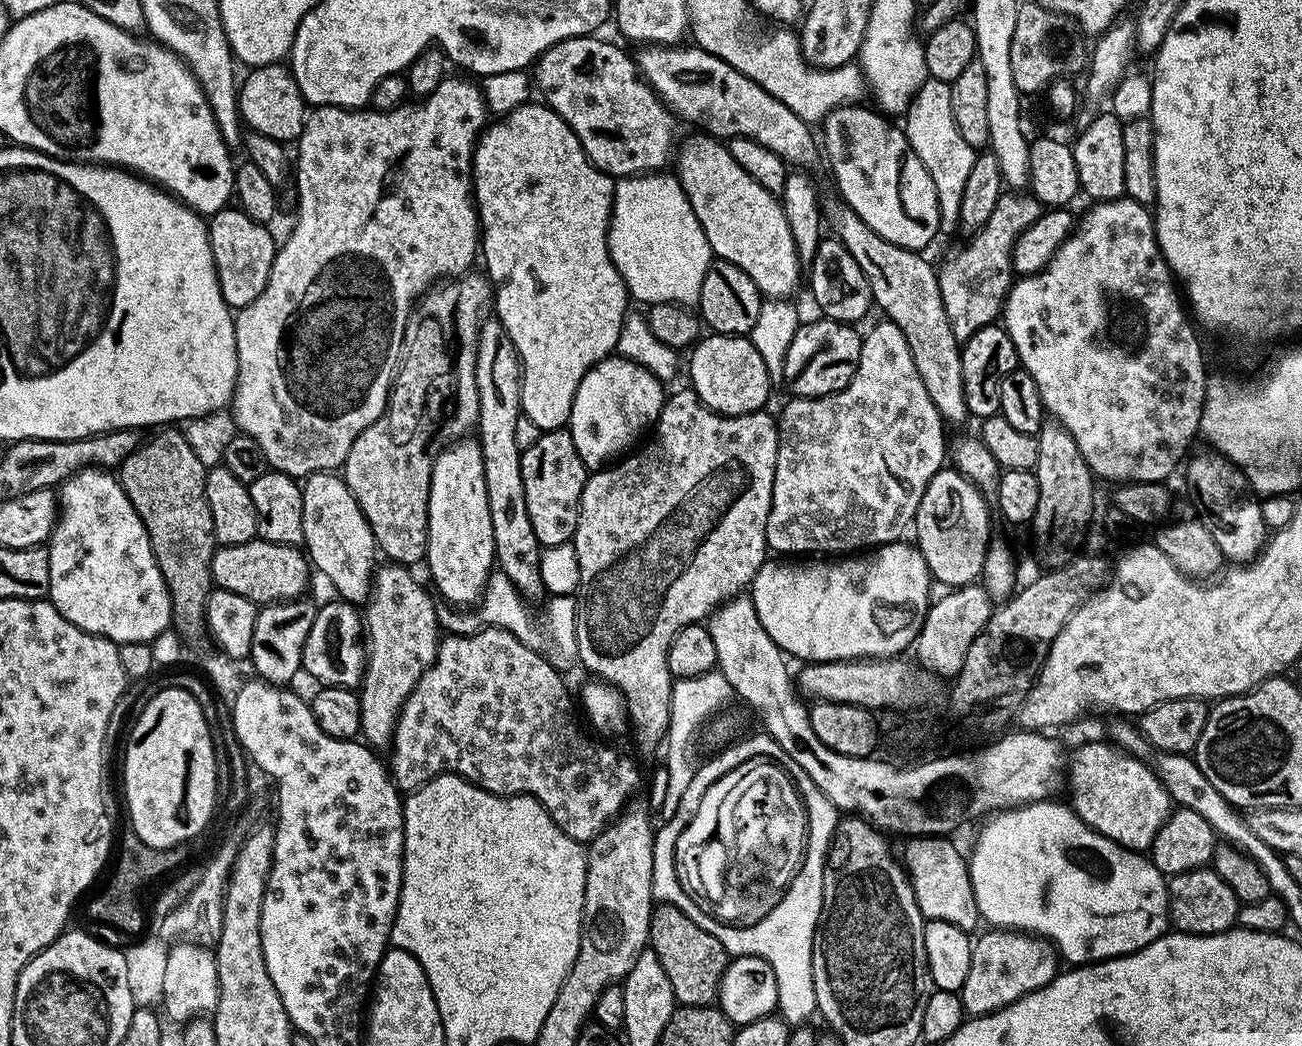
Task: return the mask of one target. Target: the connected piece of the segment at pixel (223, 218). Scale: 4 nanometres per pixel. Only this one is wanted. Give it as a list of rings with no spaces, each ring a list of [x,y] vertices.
[[[226,206],[222,211],[215,212],[207,221],[207,226],[222,298],[233,310],[250,306],[250,302],[254,302],[254,298],[258,298],[268,285],[272,263],[278,251],[277,237],[236,206]]]

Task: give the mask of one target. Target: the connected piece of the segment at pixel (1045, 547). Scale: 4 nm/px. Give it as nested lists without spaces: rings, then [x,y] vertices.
[[[1046,422],[1040,428],[1040,435],[1036,437],[1038,442],[1038,462],[1034,469],[1038,478],[1038,510],[1034,514],[1030,525],[1031,531],[1036,531],[1036,548],[1044,552],[1044,560],[1049,569],[1059,568],[1068,563],[1070,553],[1068,547],[1083,534],[1092,520],[1092,507],[1096,504],[1096,496],[1092,493],[1094,477],[1086,458],[1082,458],[1082,450],[1078,450],[1078,442],[1074,442],[1071,434],[1060,424]]]

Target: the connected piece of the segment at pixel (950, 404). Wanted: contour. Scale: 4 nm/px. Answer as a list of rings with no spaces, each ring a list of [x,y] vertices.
[[[840,206],[833,214],[831,235],[840,240],[842,246],[850,250],[854,262],[862,266],[862,274],[866,274],[875,307],[880,307],[883,315],[893,320],[902,334],[906,334],[914,366],[918,366],[918,374],[934,406],[940,411],[940,417],[949,425],[967,421],[969,414],[962,386],[960,348],[942,306],[934,264],[923,260],[919,251],[886,242],[886,238],[874,234],[874,230],[870,230],[870,226],[858,218],[856,211],[847,206]]]

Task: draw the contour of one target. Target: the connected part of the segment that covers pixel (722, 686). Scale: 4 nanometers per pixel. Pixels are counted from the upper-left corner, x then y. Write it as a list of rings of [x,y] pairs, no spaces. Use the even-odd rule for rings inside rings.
[[[718,670],[696,675],[694,678],[675,679],[671,692],[671,718],[665,732],[664,747],[666,752],[666,784],[660,802],[659,821],[664,823],[674,817],[680,799],[701,766],[702,756],[694,740],[702,723],[705,724],[716,714],[734,693],[727,676]]]

